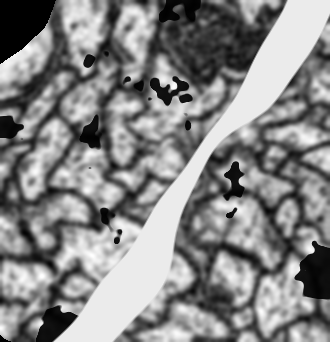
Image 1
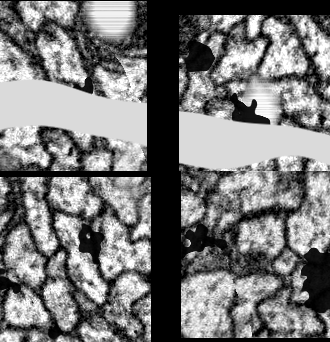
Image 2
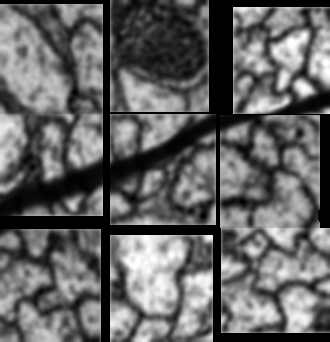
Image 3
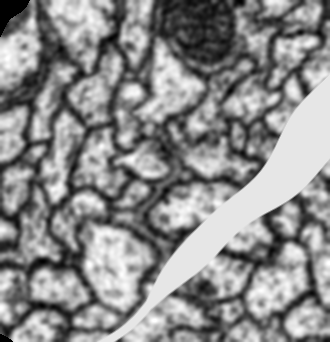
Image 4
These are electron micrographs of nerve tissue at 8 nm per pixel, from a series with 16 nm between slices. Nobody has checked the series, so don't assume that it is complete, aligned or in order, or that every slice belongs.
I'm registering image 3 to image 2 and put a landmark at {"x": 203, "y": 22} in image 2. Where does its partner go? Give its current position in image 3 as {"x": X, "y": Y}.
{"x": 237, "y": 59}

